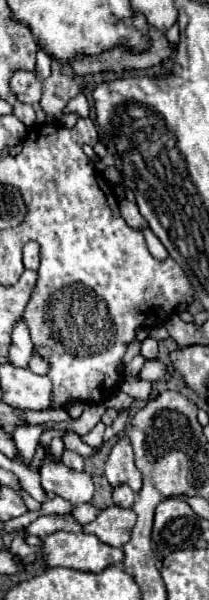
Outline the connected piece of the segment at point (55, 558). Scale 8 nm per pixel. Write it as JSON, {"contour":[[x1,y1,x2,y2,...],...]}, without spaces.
{"contour":[[57,530,41,538,39,558,45,566,67,566,85,572,101,572,123,560,123,550,101,542,95,534]]}

